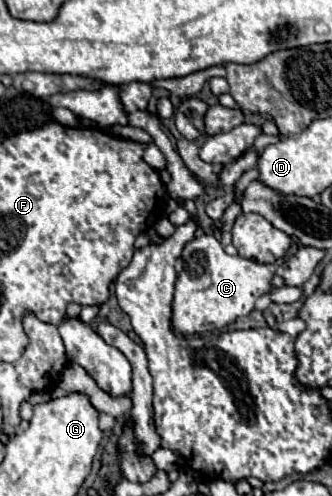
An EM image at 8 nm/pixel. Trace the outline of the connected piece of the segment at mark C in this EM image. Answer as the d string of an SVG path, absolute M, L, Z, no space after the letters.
M202 234L188 242L184 246L182 258L186 262L186 268L176 280L172 302L172 324L174 330L182 336L222 330L236 318L248 316L254 310L256 300L272 288L272 264L262 264L242 256L230 256L212 234Z

